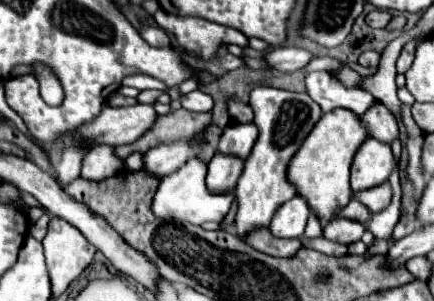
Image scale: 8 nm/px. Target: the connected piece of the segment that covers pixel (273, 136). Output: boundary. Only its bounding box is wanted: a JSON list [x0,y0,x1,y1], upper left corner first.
[235,85,323,237]

